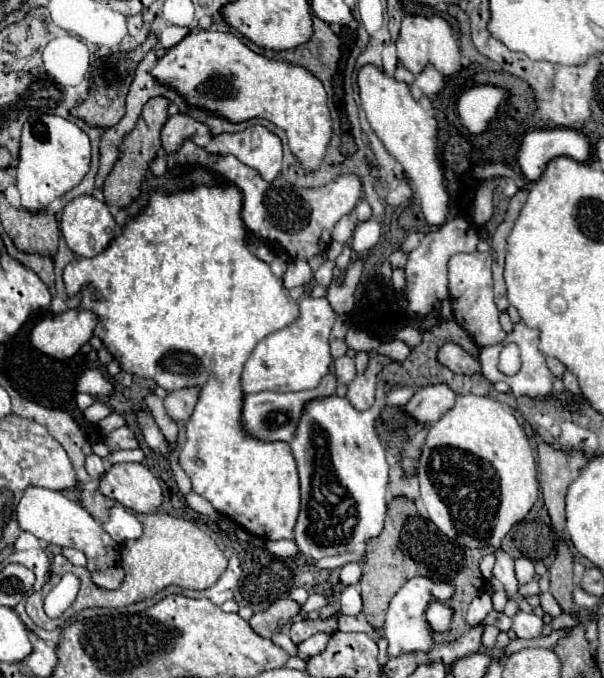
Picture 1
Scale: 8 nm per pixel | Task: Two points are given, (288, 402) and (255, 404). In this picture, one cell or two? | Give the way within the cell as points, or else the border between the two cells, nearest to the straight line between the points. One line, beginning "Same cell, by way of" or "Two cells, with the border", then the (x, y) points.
Same cell, by way of (256, 406)

